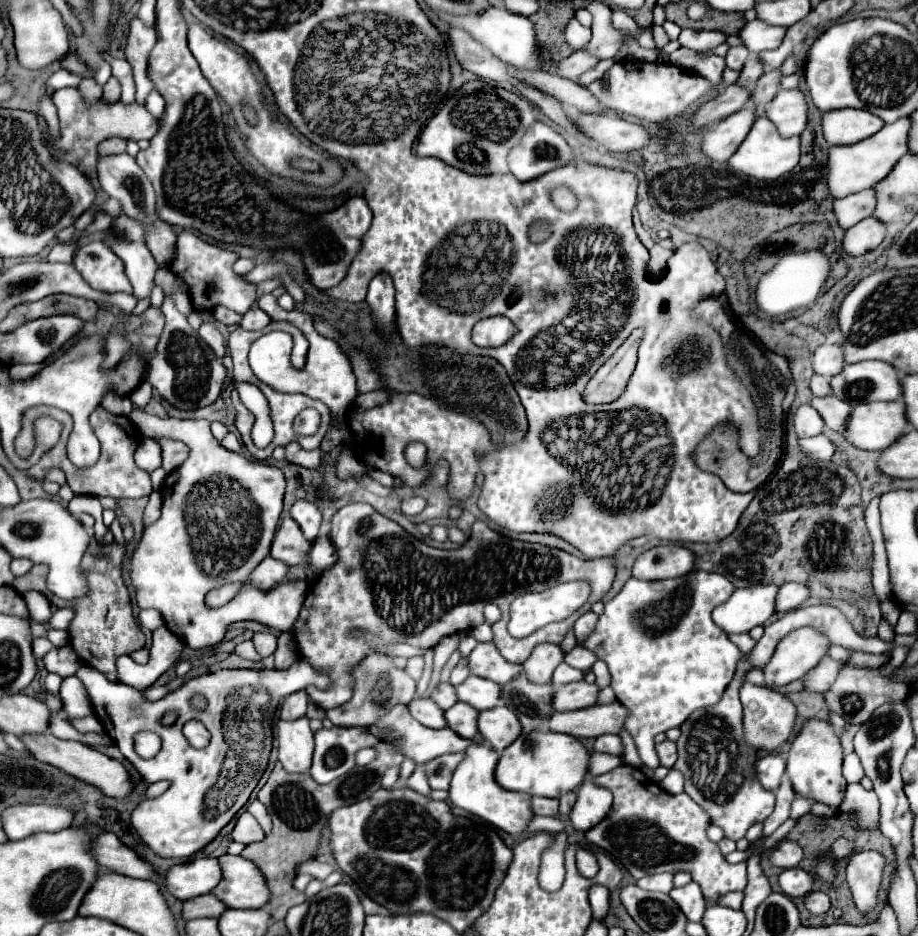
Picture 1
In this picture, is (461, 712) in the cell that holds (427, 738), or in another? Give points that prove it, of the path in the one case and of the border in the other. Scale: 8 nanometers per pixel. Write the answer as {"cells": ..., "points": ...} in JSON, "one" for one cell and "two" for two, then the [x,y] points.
{"cells":"two","points":[[447,726],[450,727],[451,730],[454,730],[458,735],[460,735],[460,737],[471,740],[478,739]]}

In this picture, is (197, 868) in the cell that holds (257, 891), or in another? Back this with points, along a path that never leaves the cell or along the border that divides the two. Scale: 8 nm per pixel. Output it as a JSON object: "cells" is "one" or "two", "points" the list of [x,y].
{"cells":"two","points":[[212,892],[223,879],[223,871],[221,866],[219,866],[219,859]]}

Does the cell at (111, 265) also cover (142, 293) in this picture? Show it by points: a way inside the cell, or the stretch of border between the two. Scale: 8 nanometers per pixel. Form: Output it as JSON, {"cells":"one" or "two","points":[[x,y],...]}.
{"cells":"two","points":[[103,238],[107,246],[110,246],[111,250],[122,259],[127,278],[133,287],[133,294]]}

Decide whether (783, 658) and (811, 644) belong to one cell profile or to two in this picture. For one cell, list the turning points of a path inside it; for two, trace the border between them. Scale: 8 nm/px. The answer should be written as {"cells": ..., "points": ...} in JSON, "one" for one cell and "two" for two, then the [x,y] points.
{"cells":"one","points":[[797,647]]}

